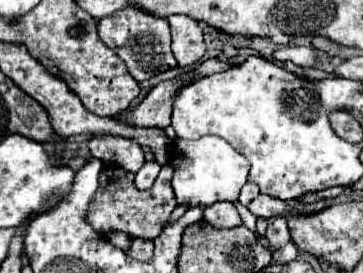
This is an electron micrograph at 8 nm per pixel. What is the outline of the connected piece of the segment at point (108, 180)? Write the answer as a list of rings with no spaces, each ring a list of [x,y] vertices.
[[[167,163],[163,165],[163,175],[155,179],[149,194],[134,194],[134,181],[130,179],[134,174],[117,166],[109,166],[105,169],[101,183],[99,176],[99,188],[89,203],[87,221],[101,235],[109,231],[125,231],[127,235],[133,237],[155,239],[163,231],[165,223],[169,221],[171,211],[177,207],[175,193],[171,191],[171,175],[173,175],[173,167]]]

